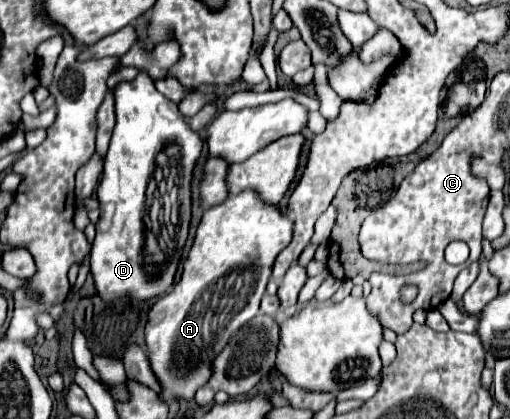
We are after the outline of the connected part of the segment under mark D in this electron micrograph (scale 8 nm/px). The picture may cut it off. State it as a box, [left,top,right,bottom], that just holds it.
[91,73,203,299]

